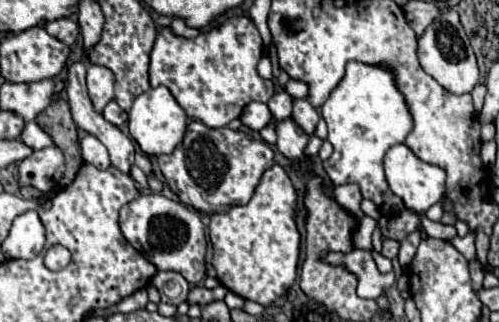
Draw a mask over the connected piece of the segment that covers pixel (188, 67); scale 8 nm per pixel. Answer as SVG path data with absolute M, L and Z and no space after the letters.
M228 17L224 23L212 27L206 33L200 33L194 39L180 37L172 27L164 27L154 43L150 53L150 85L166 85L178 105L186 111L188 117L202 121L208 127L226 127L232 119L238 119L242 109L252 101L266 103L274 93L274 83L258 75L256 65L262 57L262 37L254 23L248 17Z

